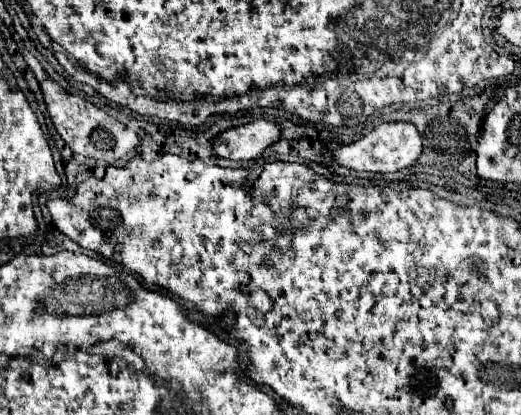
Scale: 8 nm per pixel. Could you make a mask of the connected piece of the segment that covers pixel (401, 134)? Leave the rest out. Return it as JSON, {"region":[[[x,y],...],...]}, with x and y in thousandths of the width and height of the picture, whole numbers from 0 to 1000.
{"region":[[[745,294],[722,304],[710,323],[695,328],[691,337],[668,352],[653,352],[633,371],[633,381],[641,381],[653,400],[664,400],[672,410],[741,419],[741,414],[764,414],[772,405],[791,400],[806,381],[806,371],[810,371],[810,333],[798,304],[787,294]]]}

